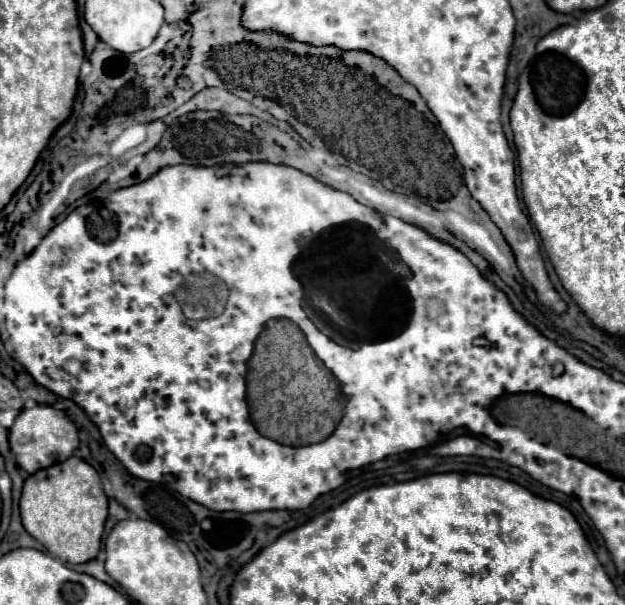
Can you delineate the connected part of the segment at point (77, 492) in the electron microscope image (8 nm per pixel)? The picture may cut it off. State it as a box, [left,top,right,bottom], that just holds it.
[20,457,108,565]

